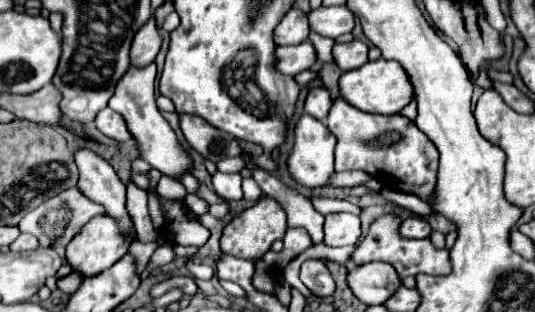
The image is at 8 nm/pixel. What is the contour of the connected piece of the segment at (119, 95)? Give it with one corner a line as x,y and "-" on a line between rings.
148,65
144,69
134,69
130,67
128,73
118,81
116,93
112,95
108,107
120,113
126,121
128,131
136,139
140,159
150,163
152,169
158,169
162,175
180,181
182,173
190,173
194,167
194,161
188,151
184,151
182,143
178,141
174,129
168,125
168,121
162,117
162,113
156,107
154,99
154,77
156,77
156,65

